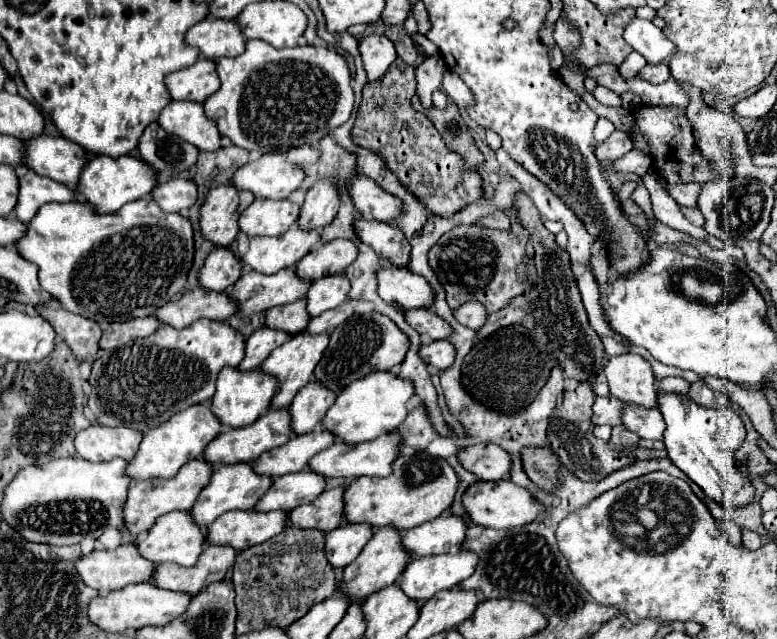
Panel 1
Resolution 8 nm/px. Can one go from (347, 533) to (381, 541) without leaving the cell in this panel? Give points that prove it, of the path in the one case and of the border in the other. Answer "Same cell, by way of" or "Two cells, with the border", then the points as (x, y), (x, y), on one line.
Two cells, with the border (344, 567), (358, 558), (364, 546), (374, 535), (375, 529)

